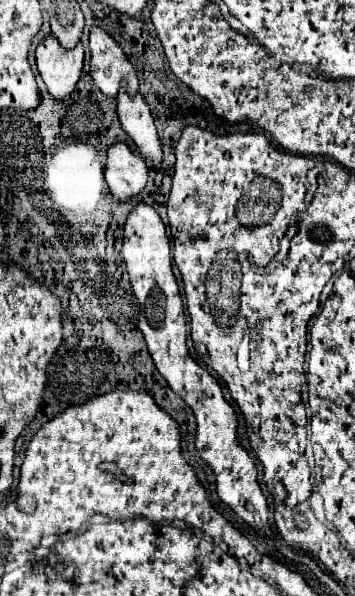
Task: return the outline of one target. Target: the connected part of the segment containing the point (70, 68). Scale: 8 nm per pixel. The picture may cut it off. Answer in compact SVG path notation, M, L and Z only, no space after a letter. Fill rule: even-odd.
M48 36L38 44L36 66L48 92L56 100L64 102L74 92L76 82L80 80L82 74L82 60L84 60L82 46L76 46L72 52L60 50L60 42L56 42L54 36Z

